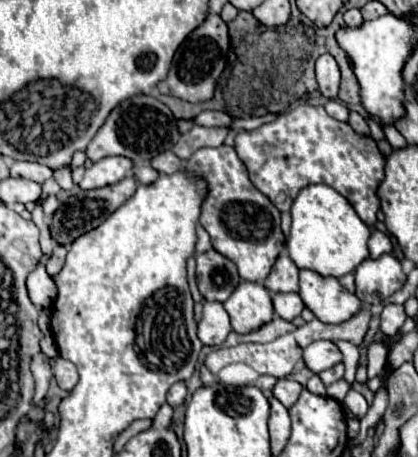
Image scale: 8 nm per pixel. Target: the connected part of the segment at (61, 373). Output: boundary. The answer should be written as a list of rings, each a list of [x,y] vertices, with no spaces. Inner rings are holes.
[[[57,358],[55,360],[55,380],[57,380],[57,386],[61,390],[67,390],[71,392],[77,382],[79,382],[79,374],[75,372],[75,366],[63,358]]]

